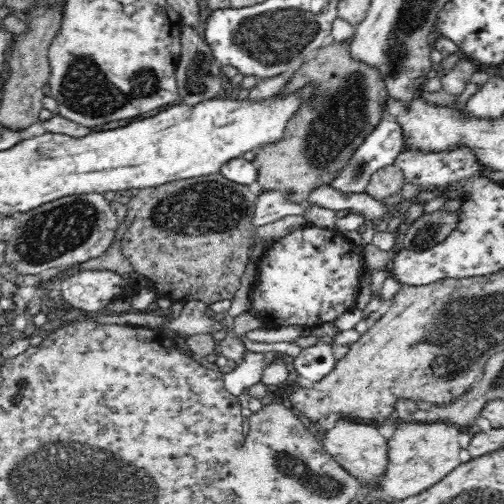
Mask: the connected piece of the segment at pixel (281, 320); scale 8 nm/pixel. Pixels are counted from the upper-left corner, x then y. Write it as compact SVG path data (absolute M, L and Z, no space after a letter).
M308 224L305 228L294 230L292 233L283 236L281 239L277 241L273 241L269 243L269 246L264 250L261 255L260 265L257 267L258 277L253 288L253 292L251 294L251 308L250 312L255 315L259 320L263 323L264 327L280 327L280 326L317 326L322 324L323 322L332 322L340 314L346 312L349 309L355 307L355 300L360 290L360 281L362 280L362 276L364 274L364 260L362 253L357 250L356 245L354 245L350 240L346 239L346 237L338 234L338 230L335 229L324 229L323 227L316 227L311 224Z

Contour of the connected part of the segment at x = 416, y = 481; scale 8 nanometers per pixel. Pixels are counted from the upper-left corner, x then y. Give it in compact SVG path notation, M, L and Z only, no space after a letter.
M433 418L428 423L415 422L407 423L402 421L400 430L396 430L394 436L387 440L389 453L388 464L384 470L384 476L380 480L379 494L385 494L396 501L410 498L428 490L440 482L456 466L460 466L458 454L462 450L460 447L460 433L463 429L456 425L442 423Z

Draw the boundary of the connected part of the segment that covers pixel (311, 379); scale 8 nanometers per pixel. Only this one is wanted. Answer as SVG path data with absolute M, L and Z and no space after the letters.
M319 342L303 348L294 359L294 368L303 382L313 384L324 378L336 364L330 342Z

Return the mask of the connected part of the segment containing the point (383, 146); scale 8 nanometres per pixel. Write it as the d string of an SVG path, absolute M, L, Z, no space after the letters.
M385 116L380 124L364 139L364 142L357 146L346 166L329 182L331 188L348 194L365 192L374 171L394 164L396 157L404 150L402 129L396 121Z

